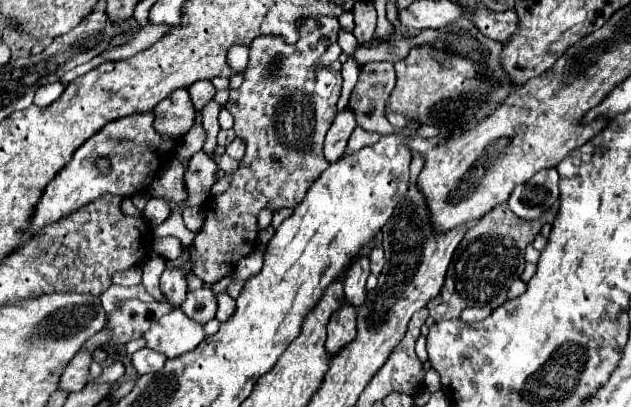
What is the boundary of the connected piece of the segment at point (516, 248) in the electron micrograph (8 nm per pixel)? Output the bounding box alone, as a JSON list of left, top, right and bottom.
[428,202,546,322]

